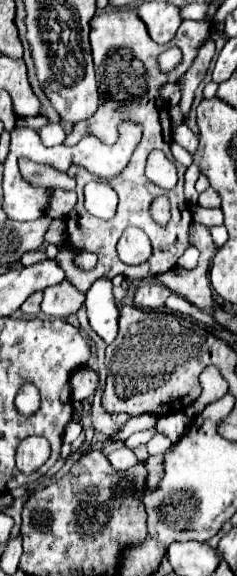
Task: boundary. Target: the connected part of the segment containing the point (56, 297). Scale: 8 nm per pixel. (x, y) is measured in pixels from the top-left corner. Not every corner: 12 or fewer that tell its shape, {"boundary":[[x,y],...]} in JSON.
{"boundary":[[69,278],[43,290],[41,312],[75,314],[85,294]]}

